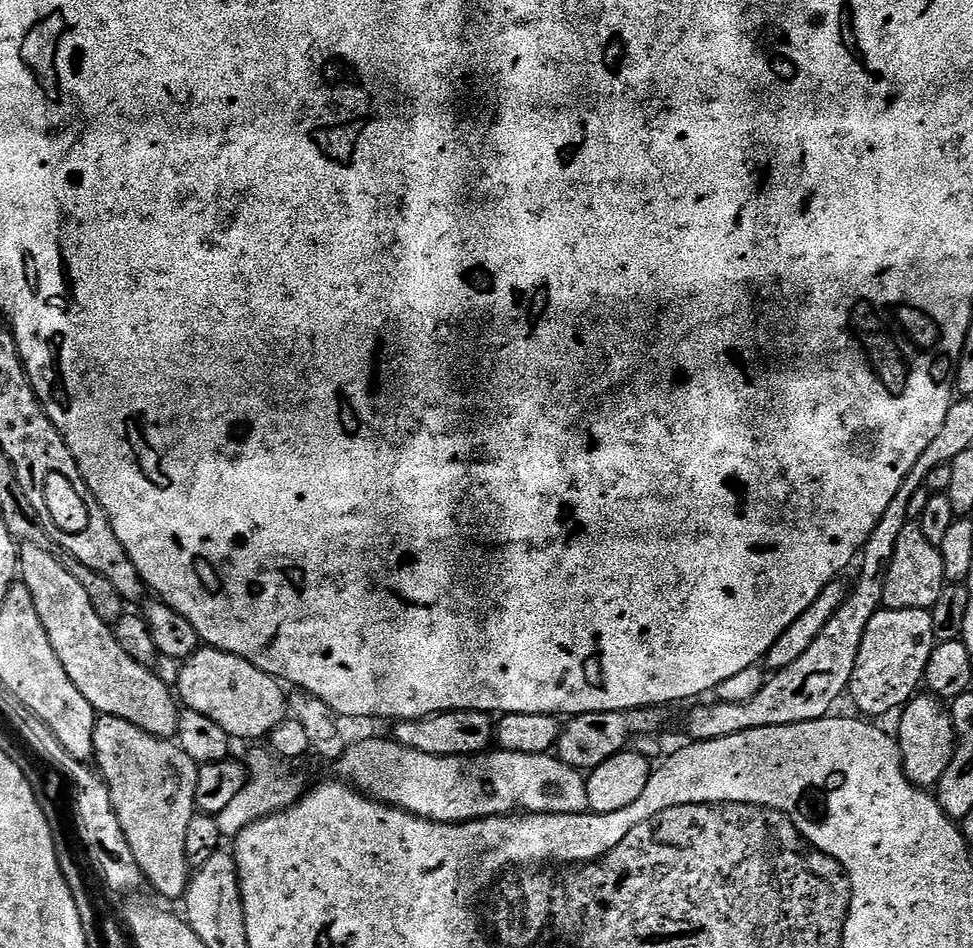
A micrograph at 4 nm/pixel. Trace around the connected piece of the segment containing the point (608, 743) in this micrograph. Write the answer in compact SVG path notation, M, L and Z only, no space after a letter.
M664 706L633 710L630 712L587 712L581 716L571 717L561 727L560 737L554 749L555 755L563 764L587 774L592 769L602 766L606 758L625 751L637 732L640 736L652 736L664 728L668 720L669 709Z

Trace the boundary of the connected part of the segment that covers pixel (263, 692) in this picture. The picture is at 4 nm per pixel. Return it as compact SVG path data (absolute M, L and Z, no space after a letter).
M201 646L193 656L188 657L180 664L178 696L182 704L182 699L184 699L183 707L210 718L211 722L220 726L225 734L236 742L237 740L256 740L252 742L260 742L260 739L263 741L271 735L280 723L289 719L289 697L286 693L284 694L284 691L286 691L285 685L275 676L258 670L258 666L246 662L246 658L238 658L234 654L223 652L217 648Z

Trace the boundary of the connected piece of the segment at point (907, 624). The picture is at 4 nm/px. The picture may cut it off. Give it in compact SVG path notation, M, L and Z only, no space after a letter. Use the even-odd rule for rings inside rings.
M884 608L874 614L874 618L870 618L870 626L866 626L862 650L858 650L858 662L854 662L854 674L848 683L848 692L856 703L855 711L868 718L880 718L876 716L903 709L917 695L919 688L916 687L921 687L924 671L937 643L934 618L929 609Z

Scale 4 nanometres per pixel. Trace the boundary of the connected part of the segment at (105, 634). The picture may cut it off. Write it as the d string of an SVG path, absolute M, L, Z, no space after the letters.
M36 542L19 545L18 576L26 590L30 590L30 598L34 598L34 610L42 618L50 646L54 646L54 654L62 662L62 670L70 674L70 682L78 686L82 698L100 716L122 718L146 734L172 740L179 730L180 718L173 689L165 686L151 667L140 665L122 650L113 625L98 618L98 610L94 610L84 584L70 574L63 559L60 561L40 547L44 546Z

